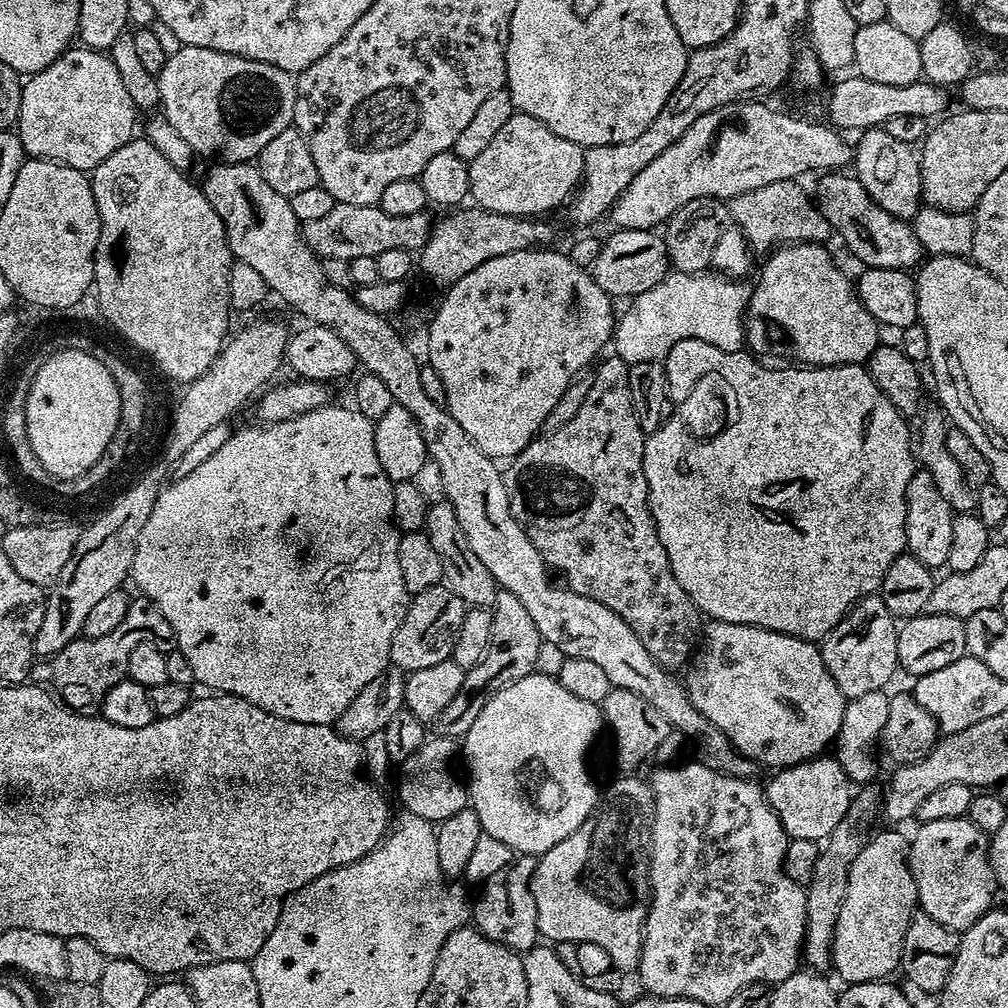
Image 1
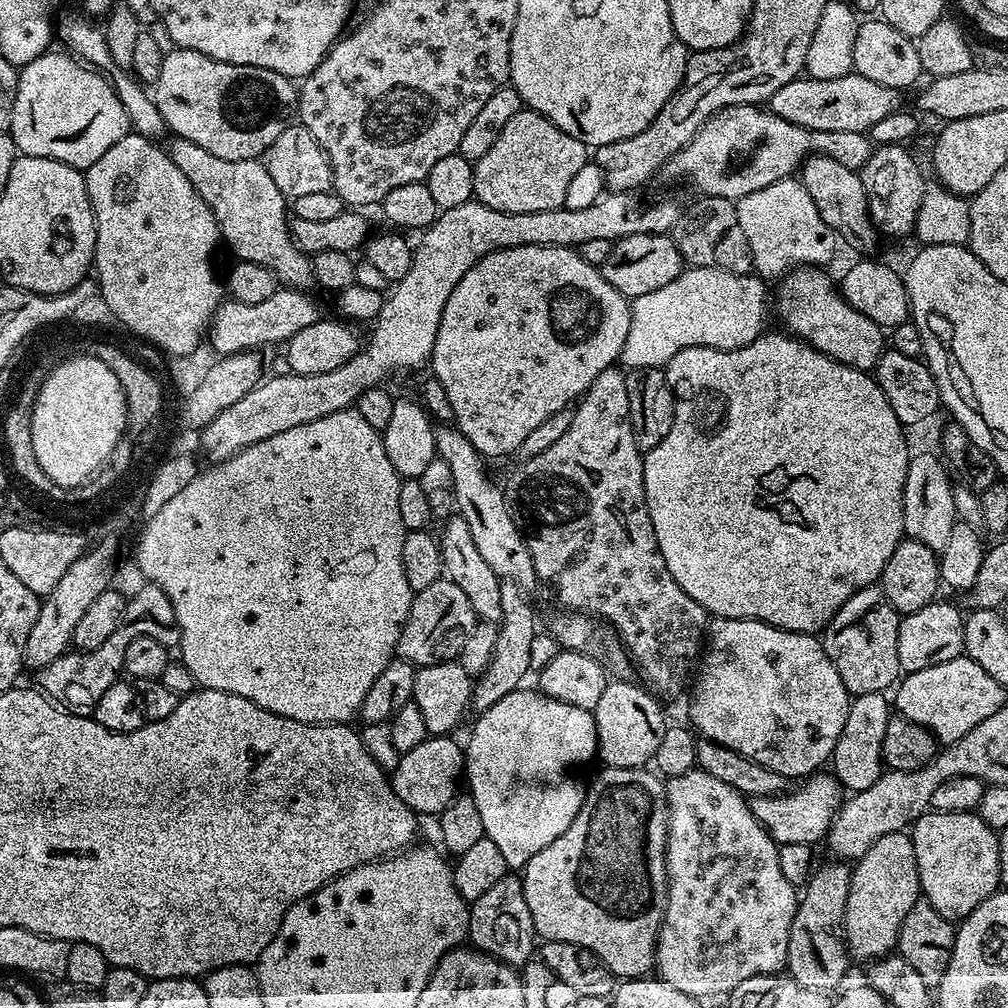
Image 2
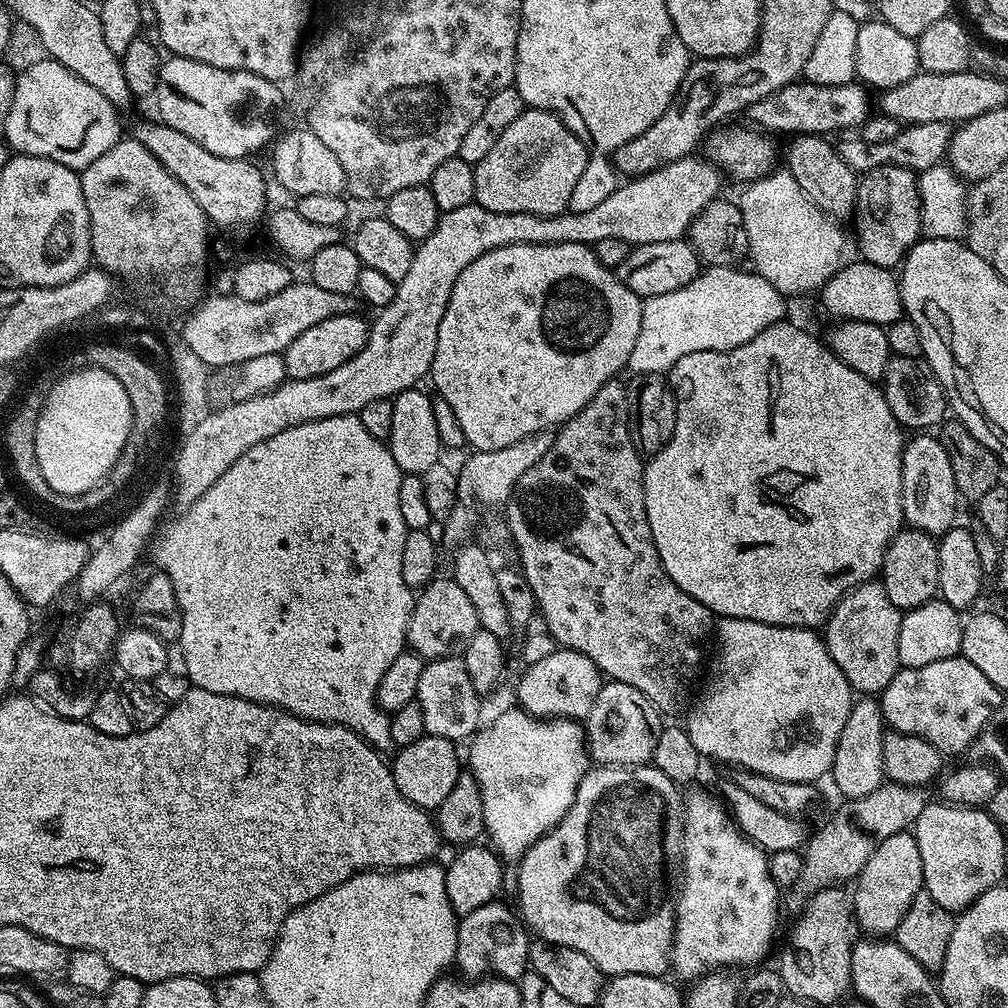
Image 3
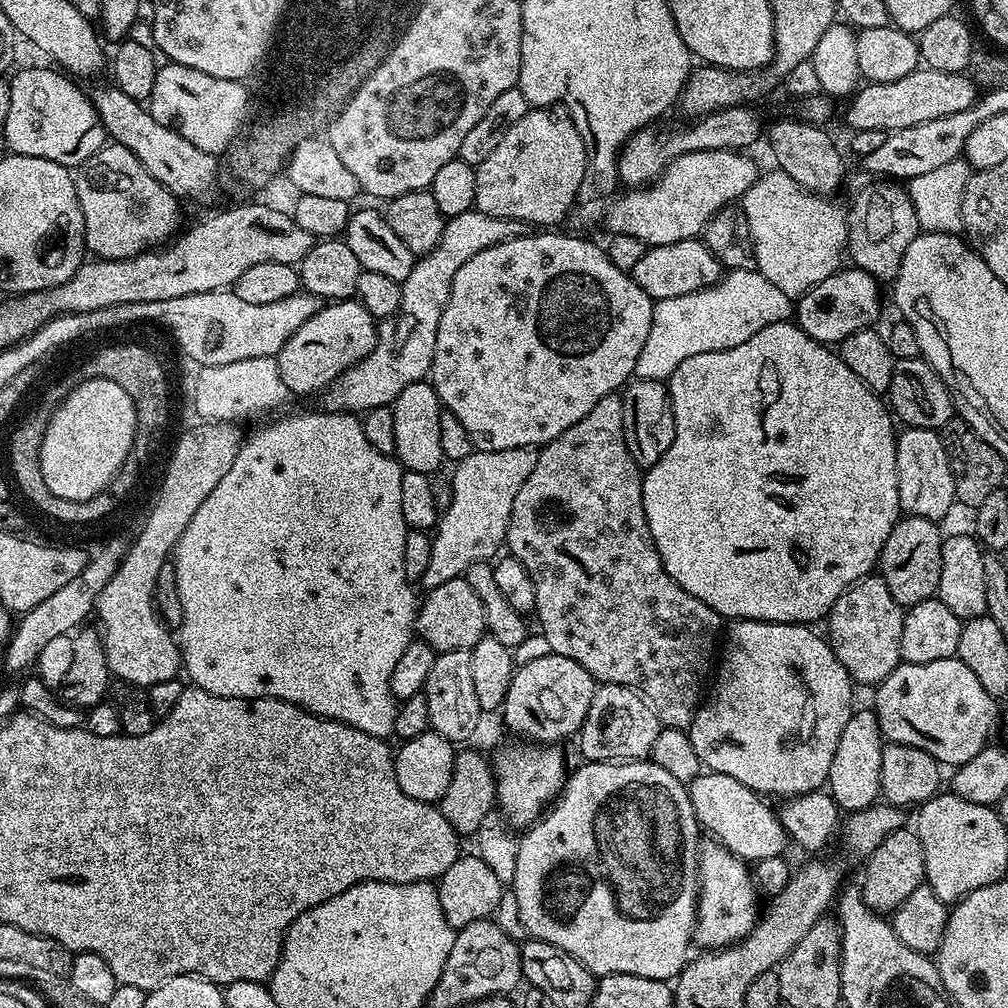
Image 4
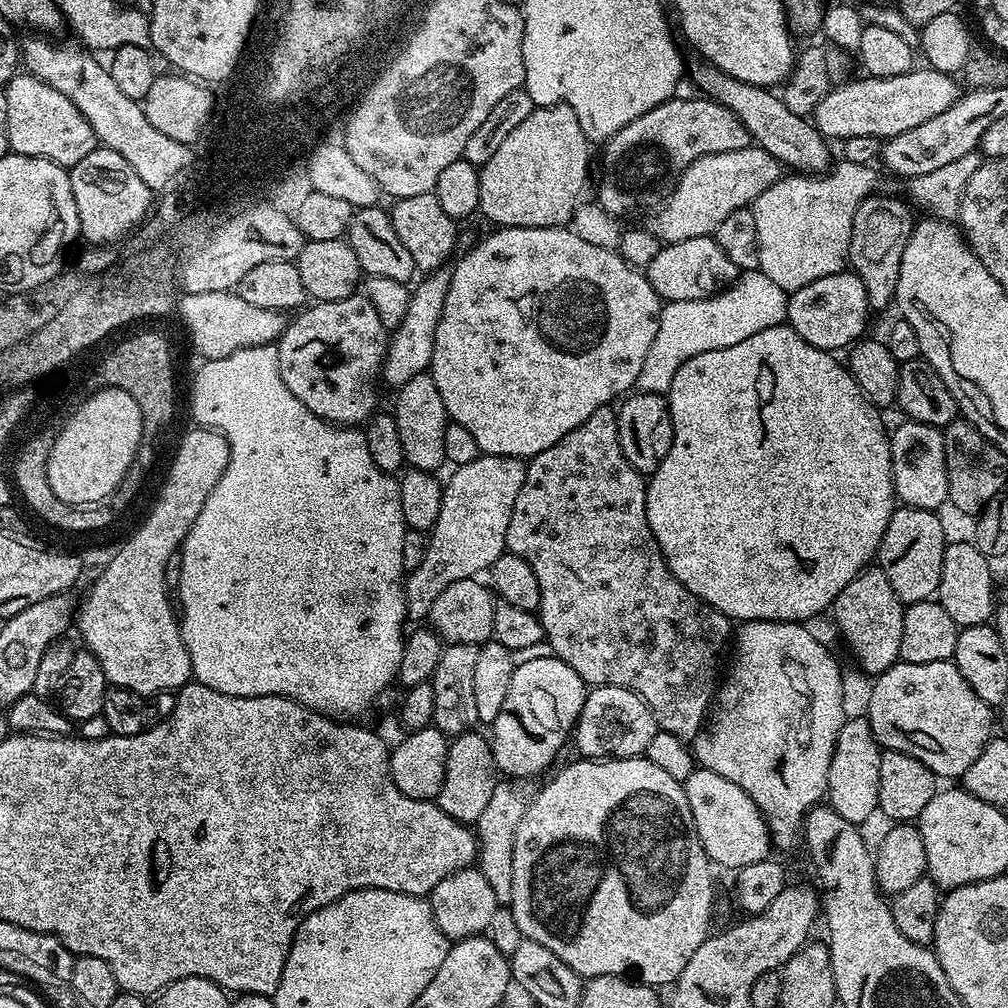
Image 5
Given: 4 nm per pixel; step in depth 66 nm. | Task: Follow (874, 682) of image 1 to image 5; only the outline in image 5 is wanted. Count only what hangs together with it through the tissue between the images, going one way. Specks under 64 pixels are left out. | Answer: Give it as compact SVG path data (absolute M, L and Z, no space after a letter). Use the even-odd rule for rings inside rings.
M878 566L863 568L838 594L835 604L830 609L830 616L836 619L836 628L844 635L846 643L852 647L856 660L864 672L869 672L869 677L875 678L887 668L900 660L900 647L902 646L902 622L904 621L905 605L900 603L898 594L894 594L894 586L886 579L886 574Z

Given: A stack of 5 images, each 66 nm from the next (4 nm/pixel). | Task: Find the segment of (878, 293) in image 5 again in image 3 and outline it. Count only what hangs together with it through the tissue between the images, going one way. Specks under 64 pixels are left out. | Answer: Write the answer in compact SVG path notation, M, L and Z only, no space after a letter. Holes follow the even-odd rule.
M893 164L863 173L856 186L855 220L859 259L874 266L895 269L922 236L917 173Z

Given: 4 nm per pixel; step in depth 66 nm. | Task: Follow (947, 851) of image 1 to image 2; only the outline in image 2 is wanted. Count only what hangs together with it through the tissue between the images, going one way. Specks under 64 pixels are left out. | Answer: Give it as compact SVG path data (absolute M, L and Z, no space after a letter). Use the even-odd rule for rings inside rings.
M926 811L916 819L910 835L923 899L928 900L930 906L934 906L934 910L938 910L938 914L942 914L947 920L963 920L1001 887L999 835L990 826L986 826L986 822L982 822L982 818L975 812Z

